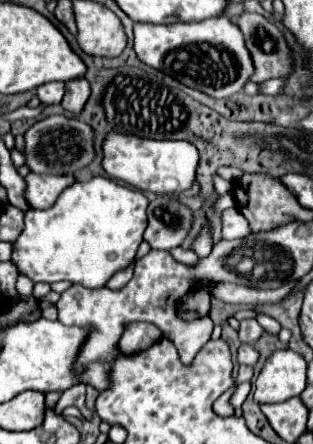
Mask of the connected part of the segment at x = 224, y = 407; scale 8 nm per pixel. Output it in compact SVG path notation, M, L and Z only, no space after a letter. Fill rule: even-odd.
M230 388L228 392L224 392L216 402L214 402L214 412L218 414L218 416L232 416L234 414L234 408L230 406L230 396L232 396L232 392L234 392L234 388Z

